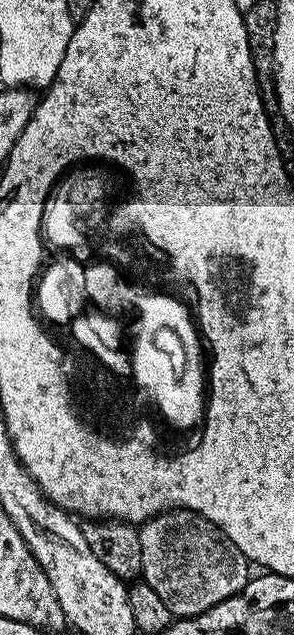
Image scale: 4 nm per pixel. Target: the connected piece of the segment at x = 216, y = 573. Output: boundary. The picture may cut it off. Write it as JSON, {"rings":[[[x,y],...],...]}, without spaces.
{"rings":[[[164,510],[156,518],[142,523],[139,526],[139,535],[142,581],[147,582],[149,588],[153,588],[157,596],[161,596],[161,600],[165,600],[165,608],[169,608],[169,612],[176,619],[192,618],[201,612],[209,612],[209,608],[229,600],[235,594],[242,594],[252,577],[252,567],[241,548],[237,548],[237,544],[233,544],[233,540],[225,536],[225,532],[221,532],[217,524],[205,520],[205,516],[192,510]]]}

